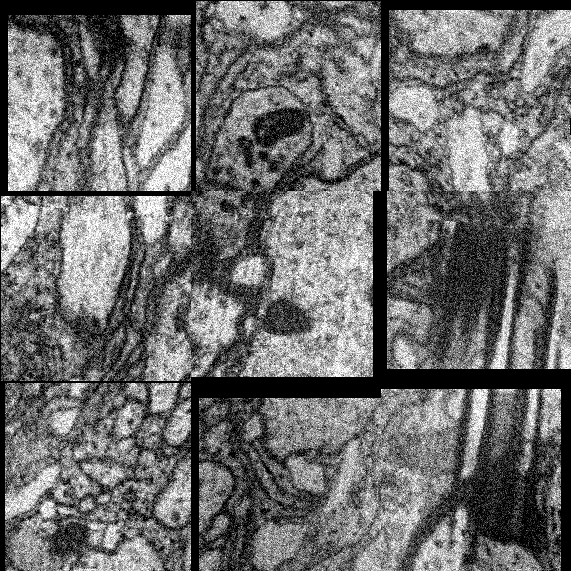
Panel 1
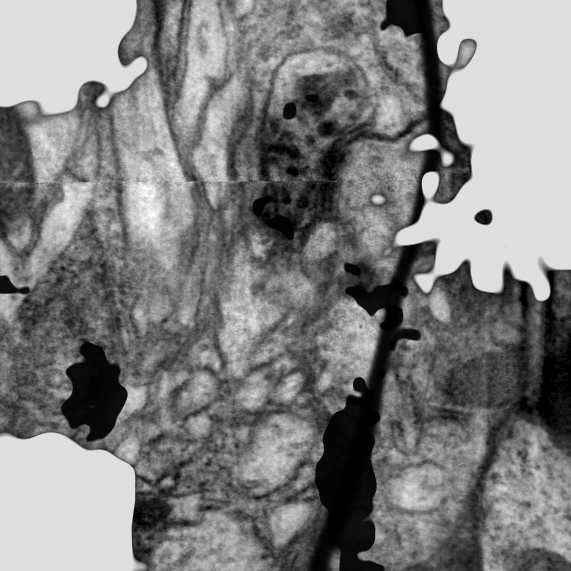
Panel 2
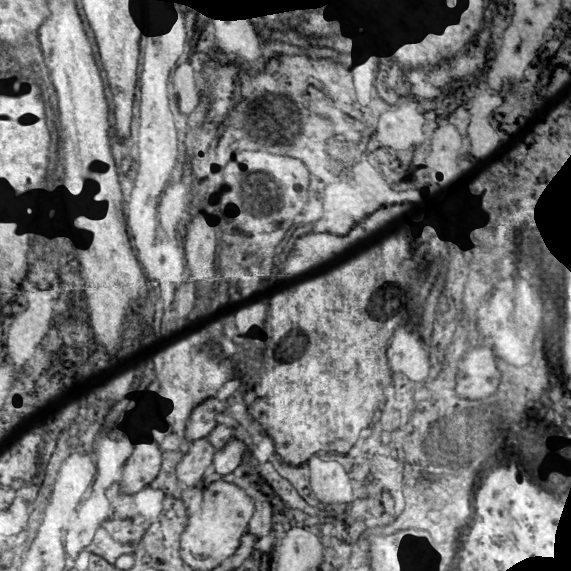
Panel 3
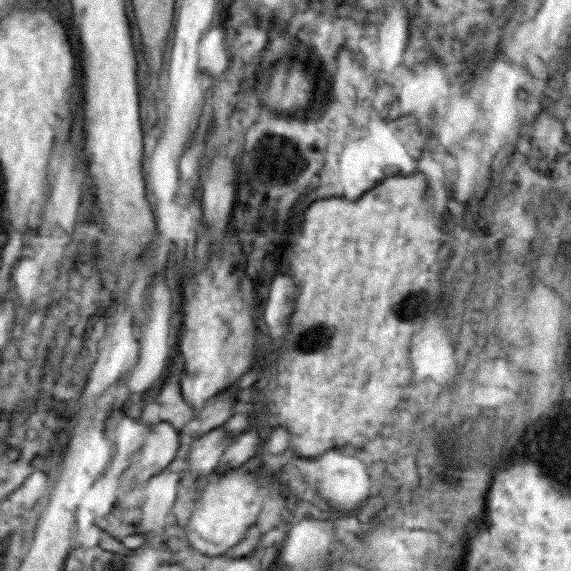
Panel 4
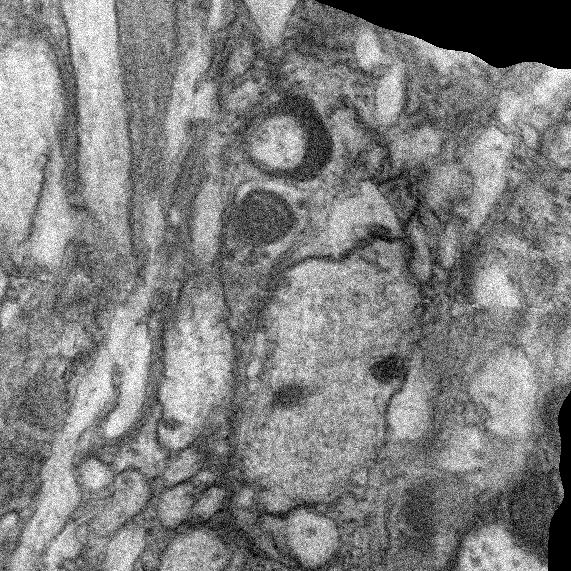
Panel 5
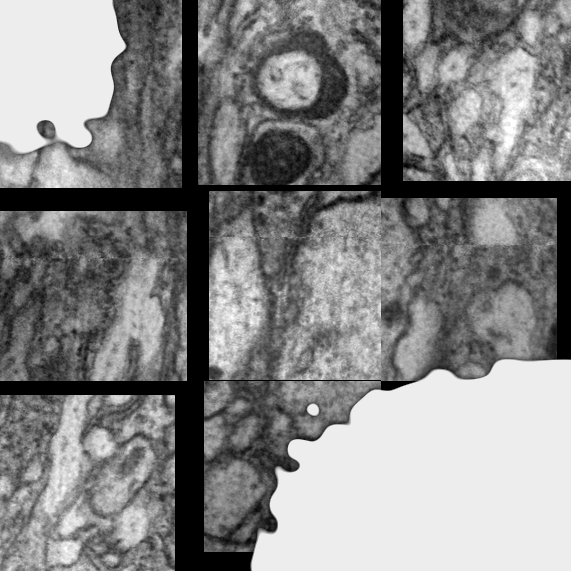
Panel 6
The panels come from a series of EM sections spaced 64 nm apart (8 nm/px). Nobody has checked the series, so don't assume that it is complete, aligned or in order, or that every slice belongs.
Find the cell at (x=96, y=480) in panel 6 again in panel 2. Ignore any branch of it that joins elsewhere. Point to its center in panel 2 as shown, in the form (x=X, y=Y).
(x=201, y=392)

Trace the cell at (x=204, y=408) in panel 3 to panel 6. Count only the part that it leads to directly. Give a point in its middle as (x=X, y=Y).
(x=219, y=392)

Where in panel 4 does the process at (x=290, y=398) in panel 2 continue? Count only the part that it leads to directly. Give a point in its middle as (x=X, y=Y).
(x=242, y=448)

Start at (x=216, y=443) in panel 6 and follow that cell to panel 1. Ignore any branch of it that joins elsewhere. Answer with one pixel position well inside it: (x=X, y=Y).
(x=186, y=417)

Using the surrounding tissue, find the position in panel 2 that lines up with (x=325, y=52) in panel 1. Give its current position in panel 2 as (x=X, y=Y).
(x=375, y=9)

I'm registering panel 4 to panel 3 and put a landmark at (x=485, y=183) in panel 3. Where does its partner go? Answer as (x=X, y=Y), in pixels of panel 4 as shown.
(x=525, y=195)

